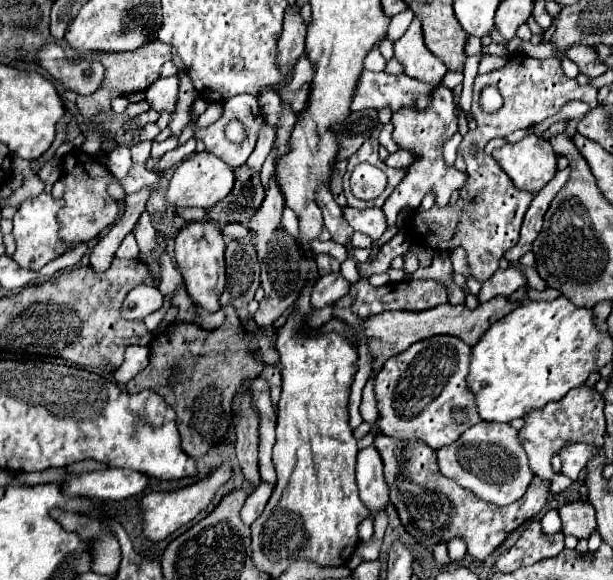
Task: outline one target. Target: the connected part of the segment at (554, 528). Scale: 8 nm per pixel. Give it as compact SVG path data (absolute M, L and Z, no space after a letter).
M549 510L541 519L543 531L547 534L553 534L562 530L562 523L557 510Z

